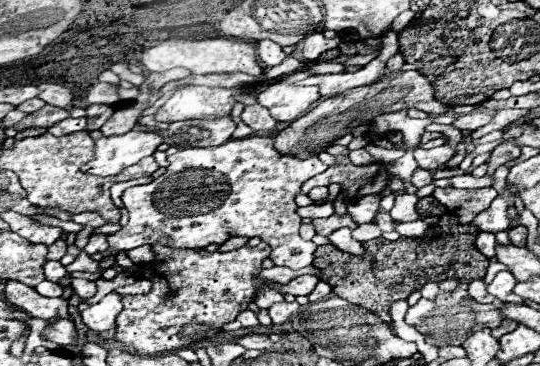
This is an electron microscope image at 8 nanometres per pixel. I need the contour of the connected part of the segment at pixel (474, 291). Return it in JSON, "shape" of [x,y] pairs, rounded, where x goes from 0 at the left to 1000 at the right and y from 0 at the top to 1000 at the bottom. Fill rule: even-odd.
{"shape":[[[876,765],[872,776],[869,776],[869,809],[876,814],[876,820],[883,820],[883,825],[913,825],[917,814],[902,798],[902,776],[894,770],[894,765]]]}

